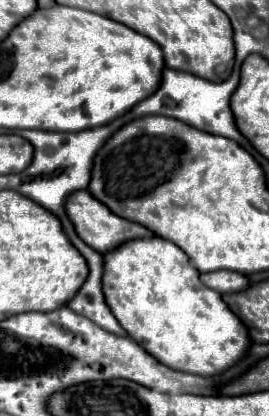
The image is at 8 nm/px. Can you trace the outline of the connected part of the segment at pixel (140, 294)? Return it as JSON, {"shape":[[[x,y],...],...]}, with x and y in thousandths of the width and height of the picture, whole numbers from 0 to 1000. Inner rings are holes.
{"shape":[[[613,572],[487,577],[405,606],[390,615],[383,702],[472,803],[643,889],[784,909],[888,875],[941,827],[911,779],[881,769],[822,707],[747,683],[740,649],[703,615]]]}

